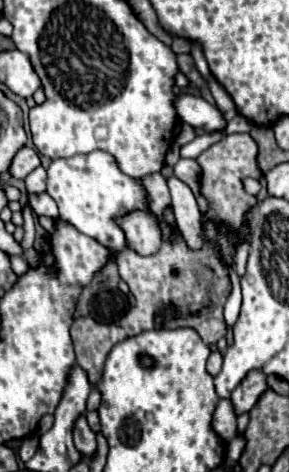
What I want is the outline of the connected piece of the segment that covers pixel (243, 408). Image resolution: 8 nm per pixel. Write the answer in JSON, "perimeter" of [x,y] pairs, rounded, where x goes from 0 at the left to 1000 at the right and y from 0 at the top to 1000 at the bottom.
{"perimeter":[[[872,784],[837,809],[830,818],[803,831],[796,839],[796,852],[810,860],[810,873],[830,881],[844,873],[865,873],[879,852],[893,847],[893,835],[907,835],[907,826],[920,826],[927,814],[920,814],[920,797],[893,784]]]}

